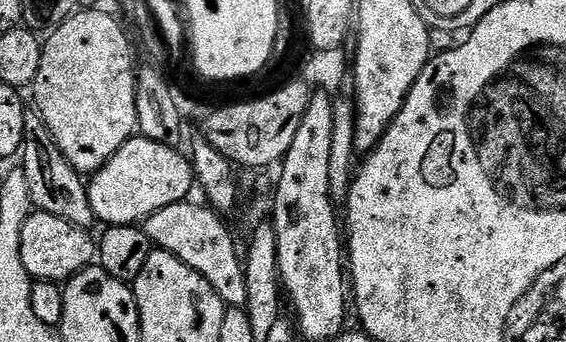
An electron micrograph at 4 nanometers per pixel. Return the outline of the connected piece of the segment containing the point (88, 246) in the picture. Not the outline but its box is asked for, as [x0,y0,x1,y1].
[20,210,96,284]

